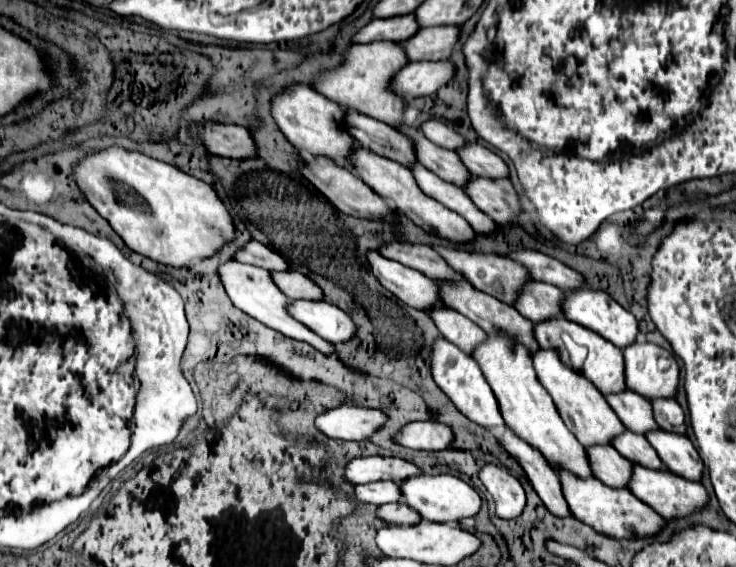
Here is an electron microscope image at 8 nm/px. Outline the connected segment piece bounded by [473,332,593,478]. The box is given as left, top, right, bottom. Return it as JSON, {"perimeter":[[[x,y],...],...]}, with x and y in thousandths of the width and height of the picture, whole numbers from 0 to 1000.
{"perimeter":[[[686,586],[662,589],[662,600],[648,610],[643,631],[648,635],[662,677],[667,681],[667,688],[678,709],[678,723],[681,723],[686,748],[692,755],[697,755],[697,762],[702,762],[702,772],[708,772],[719,787],[730,790],[740,804],[740,811],[746,815],[749,825],[754,825],[754,829],[768,825],[770,832],[779,832],[781,840],[789,840],[789,843],[806,840],[795,790],[770,758],[749,698],[735,681],[735,674],[730,674],[721,624],[711,607],[705,607],[700,596],[694,596]]]}

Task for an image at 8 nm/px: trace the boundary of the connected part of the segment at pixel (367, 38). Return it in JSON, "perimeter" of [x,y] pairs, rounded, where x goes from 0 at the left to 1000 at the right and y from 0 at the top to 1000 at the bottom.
{"perimeter":[[[564,25],[550,28],[531,28],[531,32],[510,32],[496,49],[490,49],[480,74],[499,78],[512,71],[531,71],[531,74],[550,74],[569,53]]]}

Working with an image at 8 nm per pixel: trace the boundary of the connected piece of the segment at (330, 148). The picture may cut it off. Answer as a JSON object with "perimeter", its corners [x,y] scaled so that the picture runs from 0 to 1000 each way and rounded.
{"perimeter":[[[395,152],[387,166],[376,169],[371,176],[371,208],[379,219],[382,233],[390,240],[390,247],[425,272],[425,275],[444,275],[458,289],[466,293],[480,293],[477,275],[488,261],[488,250],[480,247],[469,233],[469,190],[463,190],[458,180],[436,169],[431,159],[420,152]]]}

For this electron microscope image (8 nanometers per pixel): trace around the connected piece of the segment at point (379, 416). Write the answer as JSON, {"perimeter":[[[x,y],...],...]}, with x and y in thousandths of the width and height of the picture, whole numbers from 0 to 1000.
{"perimeter":[[[466,713],[431,734],[428,751],[447,772],[493,780],[501,776],[515,755],[520,755],[526,737],[529,734],[523,734],[523,727],[515,723]]]}

